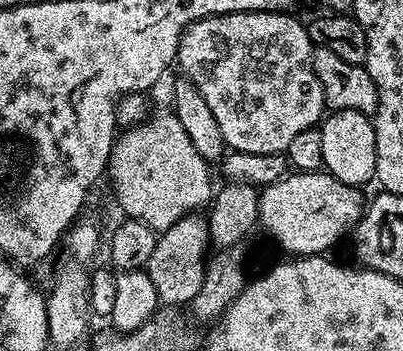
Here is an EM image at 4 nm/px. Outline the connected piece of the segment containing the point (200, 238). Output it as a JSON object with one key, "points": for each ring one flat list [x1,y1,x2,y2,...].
{"points":[[196,217,180,218,156,239,154,256,150,256,146,269,150,280,154,280,156,296,161,303,181,298,188,304,203,286,205,263,210,254,210,226,205,219,203,222]]}

